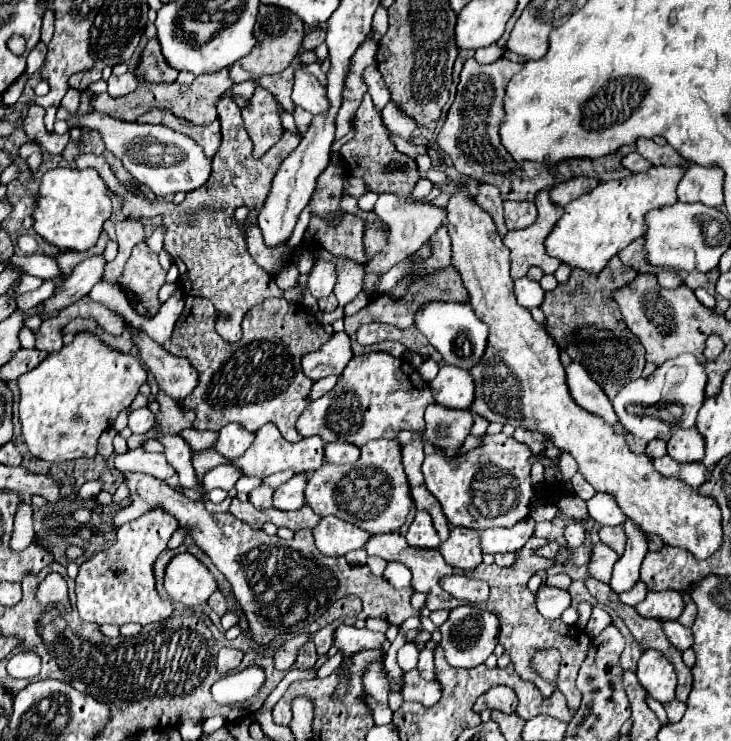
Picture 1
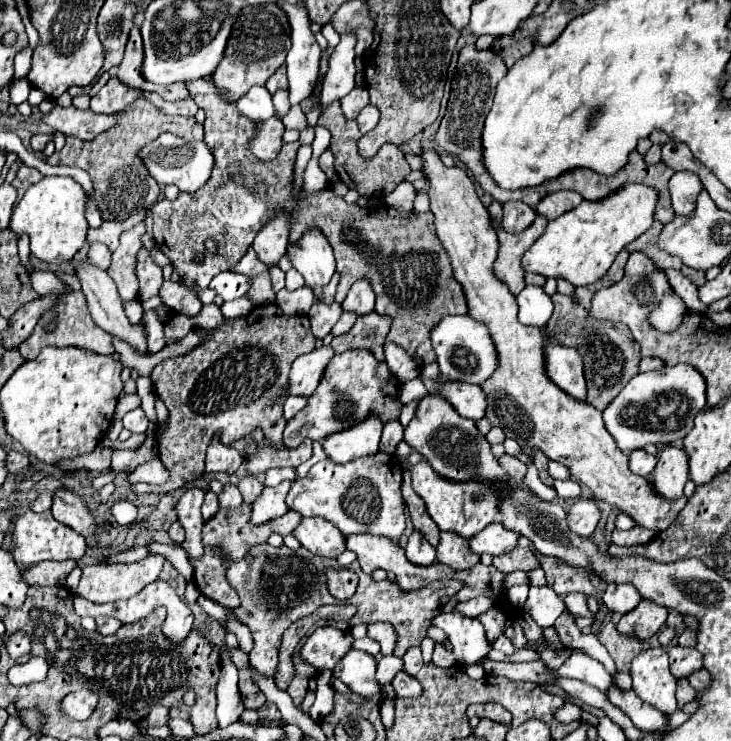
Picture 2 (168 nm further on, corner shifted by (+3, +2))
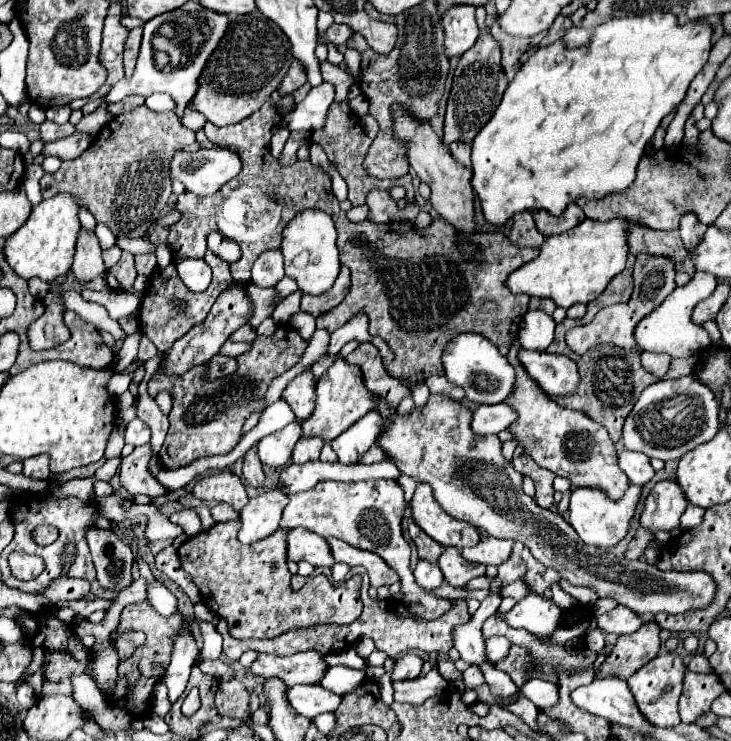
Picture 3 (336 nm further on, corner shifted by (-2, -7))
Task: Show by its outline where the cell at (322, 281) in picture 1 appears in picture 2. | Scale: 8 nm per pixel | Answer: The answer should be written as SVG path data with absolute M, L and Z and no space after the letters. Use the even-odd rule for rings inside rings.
M317 228L307 230L287 248L293 268L305 278L307 286L327 286L335 272L335 256L325 234Z

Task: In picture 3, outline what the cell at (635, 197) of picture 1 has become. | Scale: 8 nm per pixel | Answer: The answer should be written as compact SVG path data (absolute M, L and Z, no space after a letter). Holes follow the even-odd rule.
M584 219L572 231L546 237L540 255L516 269L506 283L512 293L552 297L556 305L564 309L574 303L590 303L606 289L610 279L624 269L630 227L632 223L628 223L628 219L612 219L606 223Z

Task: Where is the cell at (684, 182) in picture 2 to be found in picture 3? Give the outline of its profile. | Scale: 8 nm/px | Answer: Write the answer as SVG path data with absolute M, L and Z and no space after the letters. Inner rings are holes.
M692 211L682 215L682 219L680 219L680 237L682 237L686 247L696 245L698 239L704 235L704 231L706 231L706 225L700 223Z

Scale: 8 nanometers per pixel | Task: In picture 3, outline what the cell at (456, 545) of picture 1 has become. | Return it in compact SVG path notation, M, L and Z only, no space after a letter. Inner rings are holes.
M448 547L448 549L440 555L438 565L440 565L442 573L444 573L444 579L446 579L452 587L464 587L470 579L480 577L480 575L484 575L484 571L486 571L484 565L468 563L468 561L462 557L460 549L456 549L456 547Z

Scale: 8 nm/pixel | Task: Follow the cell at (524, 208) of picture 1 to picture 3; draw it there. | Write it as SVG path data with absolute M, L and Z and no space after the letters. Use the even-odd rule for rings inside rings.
M520 211L512 217L512 229L508 239L518 247L540 247L544 241L544 235L536 231L534 219L530 211Z

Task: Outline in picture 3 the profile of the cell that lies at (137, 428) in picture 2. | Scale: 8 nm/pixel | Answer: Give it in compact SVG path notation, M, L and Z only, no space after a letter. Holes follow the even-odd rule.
M140 419L130 421L126 427L126 443L146 445L148 441L150 441L150 429Z

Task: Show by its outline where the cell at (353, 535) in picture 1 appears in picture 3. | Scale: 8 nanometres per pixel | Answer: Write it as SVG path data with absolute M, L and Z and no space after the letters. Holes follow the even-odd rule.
M292 529L288 533L288 559L306 559L314 567L330 567L332 551L328 551L328 541L308 529Z

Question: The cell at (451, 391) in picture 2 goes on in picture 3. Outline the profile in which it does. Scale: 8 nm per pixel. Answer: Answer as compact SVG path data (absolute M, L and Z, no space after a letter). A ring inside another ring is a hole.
M498 403L498 405L478 405L474 411L472 411L472 431L476 435L490 435L490 433L500 433L504 431L512 421L516 419L516 413L504 405L504 403Z

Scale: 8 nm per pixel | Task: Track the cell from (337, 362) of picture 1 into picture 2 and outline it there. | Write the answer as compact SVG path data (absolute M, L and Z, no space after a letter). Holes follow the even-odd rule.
M321 346L309 354L299 356L291 364L289 374L289 394L291 396L311 396L319 386L319 380L325 372L327 362L335 356L331 346Z

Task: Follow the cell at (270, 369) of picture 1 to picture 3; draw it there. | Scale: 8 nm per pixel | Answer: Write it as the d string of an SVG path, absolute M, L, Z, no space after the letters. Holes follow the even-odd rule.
M280 325L270 337L258 335L252 341L252 349L236 357L238 369L232 375L206 381L208 363L192 367L184 375L160 377L160 371L156 371L148 381L148 393L158 395L160 391L168 391L172 395L172 411L168 415L170 429L158 453L162 465L168 469L178 469L200 457L230 453L242 439L244 421L264 405L272 379L294 367L302 359L306 347L308 341L302 339L296 329Z

